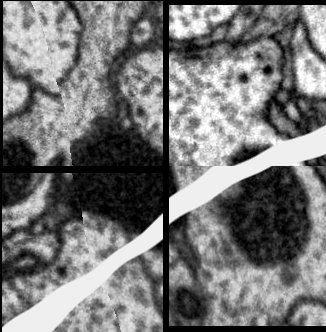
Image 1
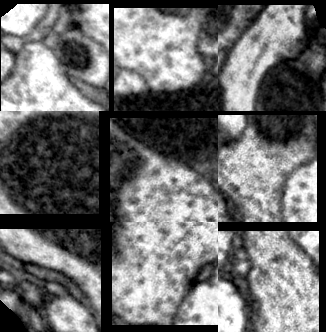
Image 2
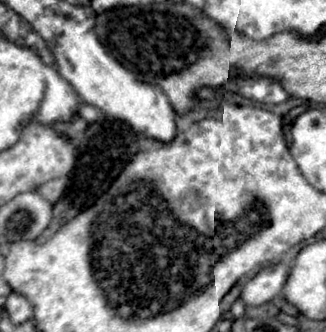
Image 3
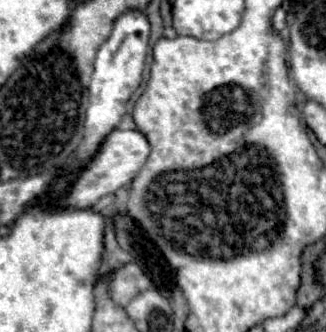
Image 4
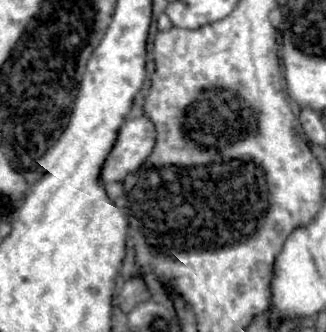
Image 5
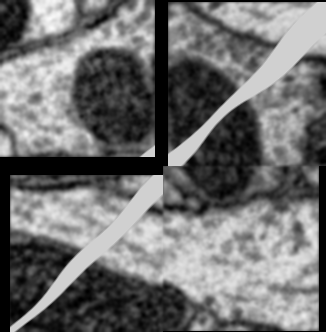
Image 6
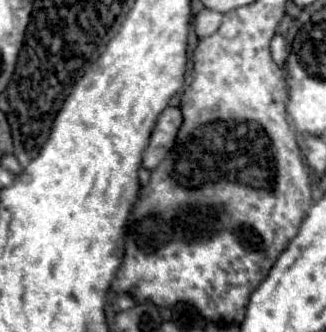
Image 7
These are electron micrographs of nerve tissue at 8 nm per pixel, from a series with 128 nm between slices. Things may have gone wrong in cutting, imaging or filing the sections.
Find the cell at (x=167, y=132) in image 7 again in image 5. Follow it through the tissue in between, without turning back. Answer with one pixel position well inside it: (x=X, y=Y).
(x=135, y=141)

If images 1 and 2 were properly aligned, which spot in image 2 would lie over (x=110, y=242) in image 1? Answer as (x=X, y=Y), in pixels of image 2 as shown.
(x=162, y=79)

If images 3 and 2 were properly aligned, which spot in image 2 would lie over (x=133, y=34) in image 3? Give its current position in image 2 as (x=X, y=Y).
(x=290, y=104)

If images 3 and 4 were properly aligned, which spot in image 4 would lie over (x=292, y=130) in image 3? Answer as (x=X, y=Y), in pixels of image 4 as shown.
(x=178, y=36)

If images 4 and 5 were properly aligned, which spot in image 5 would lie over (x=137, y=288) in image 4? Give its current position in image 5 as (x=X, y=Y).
(x=144, y=294)

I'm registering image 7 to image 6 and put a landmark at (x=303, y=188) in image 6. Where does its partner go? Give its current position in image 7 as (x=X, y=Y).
(x=117, y=302)

